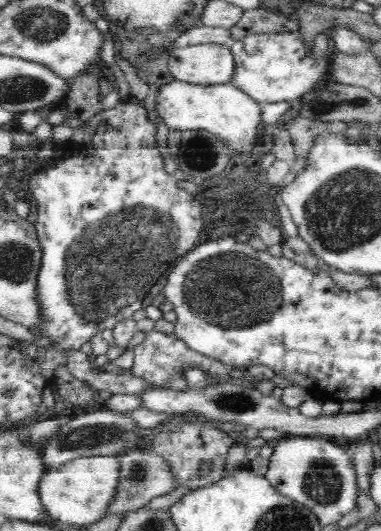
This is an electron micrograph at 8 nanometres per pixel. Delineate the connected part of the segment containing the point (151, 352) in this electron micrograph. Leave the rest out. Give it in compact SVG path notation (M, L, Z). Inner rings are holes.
M153 330L148 331L145 335L144 341L140 345L136 345L133 349L133 366L130 370L136 375L141 375L148 381L153 381L154 383L165 384L170 379L170 371L174 367L178 367L180 363L188 363L188 361L191 361L191 363L199 363L207 373L213 376L229 377L227 373L232 368L224 366L218 360L213 360L212 358L200 355L200 353L188 350L188 347L180 339L177 339L174 334L166 335Z

